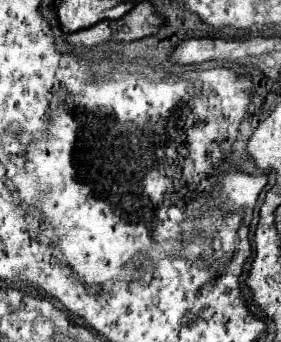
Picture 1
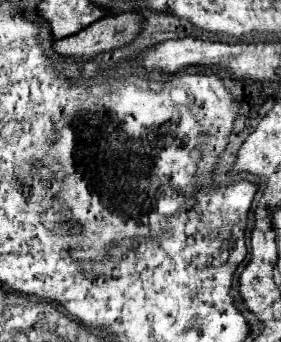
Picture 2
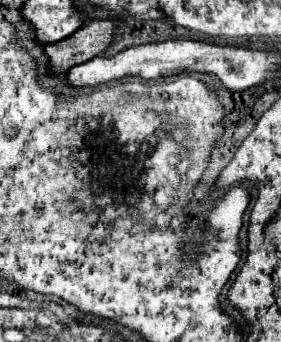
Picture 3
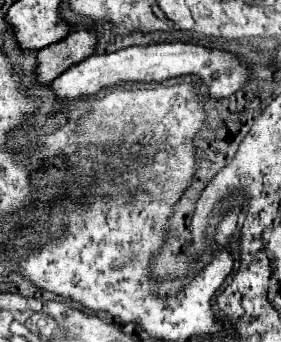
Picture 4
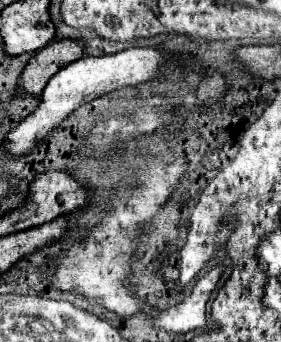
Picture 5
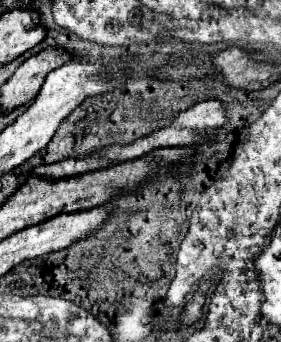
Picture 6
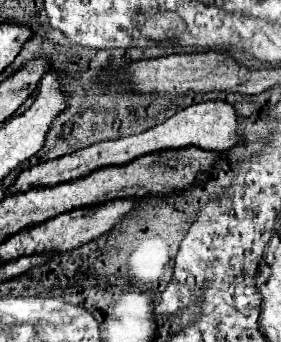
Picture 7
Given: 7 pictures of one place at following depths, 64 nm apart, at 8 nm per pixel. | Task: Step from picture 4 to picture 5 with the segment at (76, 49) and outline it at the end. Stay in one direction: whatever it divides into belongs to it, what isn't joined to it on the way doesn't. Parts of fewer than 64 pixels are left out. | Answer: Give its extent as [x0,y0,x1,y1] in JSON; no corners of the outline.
[20,40,84,94]

